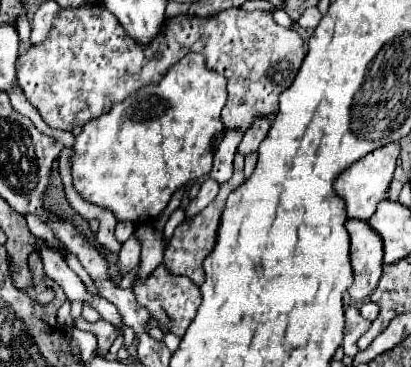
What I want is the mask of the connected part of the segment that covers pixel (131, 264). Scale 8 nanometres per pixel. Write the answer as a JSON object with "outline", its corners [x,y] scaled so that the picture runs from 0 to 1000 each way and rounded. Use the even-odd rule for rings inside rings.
{"outline":[[[319,643],[290,681],[285,698],[285,730],[294,747],[319,741],[328,725],[338,719],[338,654],[328,654],[328,643]]]}

